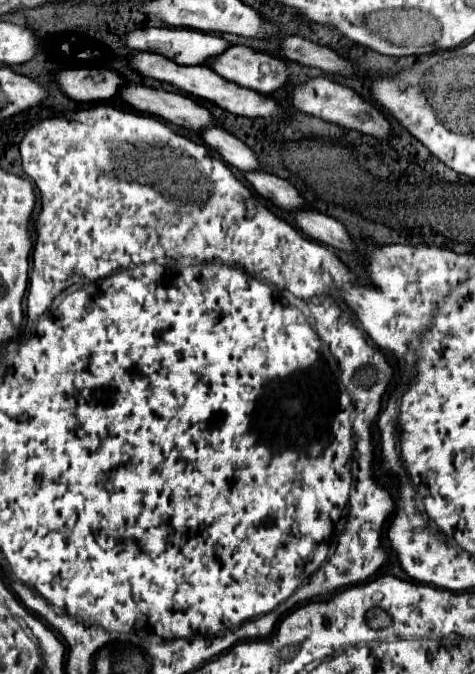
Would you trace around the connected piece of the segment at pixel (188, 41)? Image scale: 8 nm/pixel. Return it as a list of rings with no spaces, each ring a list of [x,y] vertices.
[[[144,27],[136,29],[126,35],[126,45],[136,51],[148,51],[162,55],[170,61],[176,61],[178,65],[206,65],[206,61],[216,59],[220,53],[224,53],[230,43],[214,33],[202,33],[194,29],[172,29],[172,27]]]

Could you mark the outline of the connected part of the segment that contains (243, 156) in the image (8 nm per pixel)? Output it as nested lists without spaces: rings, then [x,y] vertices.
[[[210,127],[200,137],[208,147],[216,149],[226,163],[238,167],[240,171],[244,173],[260,171],[260,161],[254,155],[254,151],[246,143],[242,143],[238,137],[234,137],[230,131],[220,127]]]

